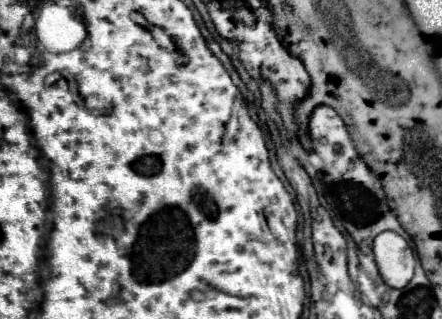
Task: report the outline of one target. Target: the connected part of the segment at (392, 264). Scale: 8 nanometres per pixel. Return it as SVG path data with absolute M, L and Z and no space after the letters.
M384 231L374 239L374 257L382 279L390 287L406 287L414 275L416 257L410 245L392 231Z

